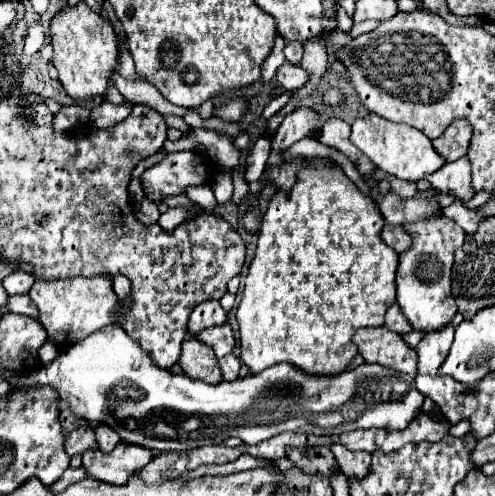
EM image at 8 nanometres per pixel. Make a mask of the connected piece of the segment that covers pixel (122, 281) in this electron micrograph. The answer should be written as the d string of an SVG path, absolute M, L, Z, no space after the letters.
M115 275L113 277L113 291L121 301L127 301L131 297L131 281L125 275Z

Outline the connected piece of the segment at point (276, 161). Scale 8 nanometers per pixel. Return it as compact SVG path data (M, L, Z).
M299 107L293 113L289 113L283 119L277 133L273 135L271 155L267 159L267 169L269 169L269 165L281 165L283 159L279 157L279 151L283 151L283 149L291 147L295 141L311 135L317 125L319 125L319 113L311 107Z

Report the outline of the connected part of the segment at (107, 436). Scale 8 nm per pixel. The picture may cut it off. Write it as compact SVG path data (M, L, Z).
M95 423L93 431L95 431L95 439L99 443L99 449L105 451L105 453L111 451L121 441L119 435L115 433L115 429L111 425L107 425L107 423Z

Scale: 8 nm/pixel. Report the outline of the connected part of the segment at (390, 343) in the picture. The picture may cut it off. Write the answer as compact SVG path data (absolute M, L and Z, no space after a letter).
M385 325L363 327L355 333L355 343L367 363L385 365L407 373L409 377L417 375L417 351L403 341L401 333L395 333Z

